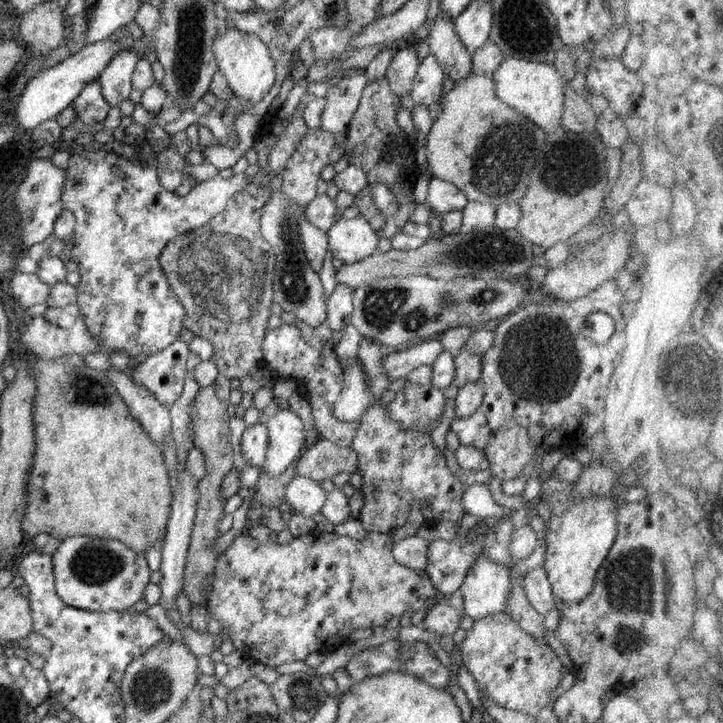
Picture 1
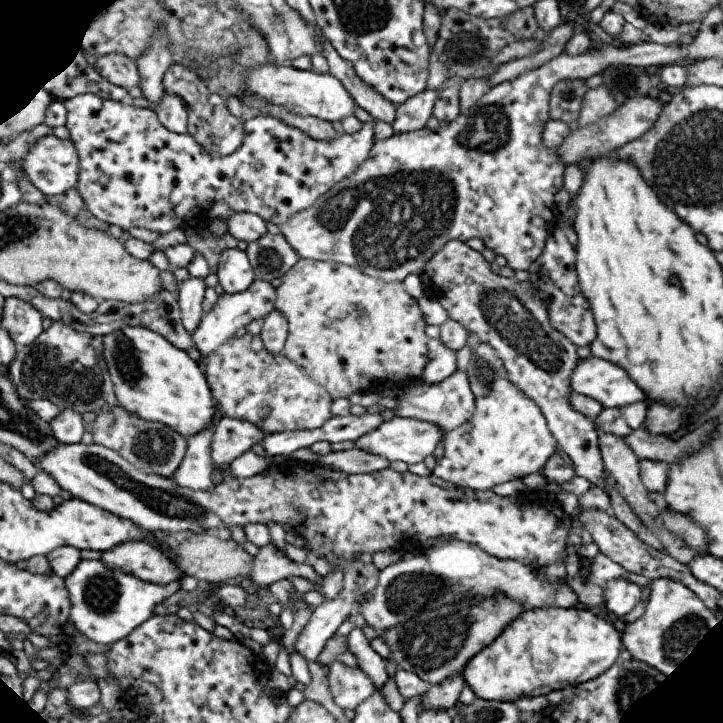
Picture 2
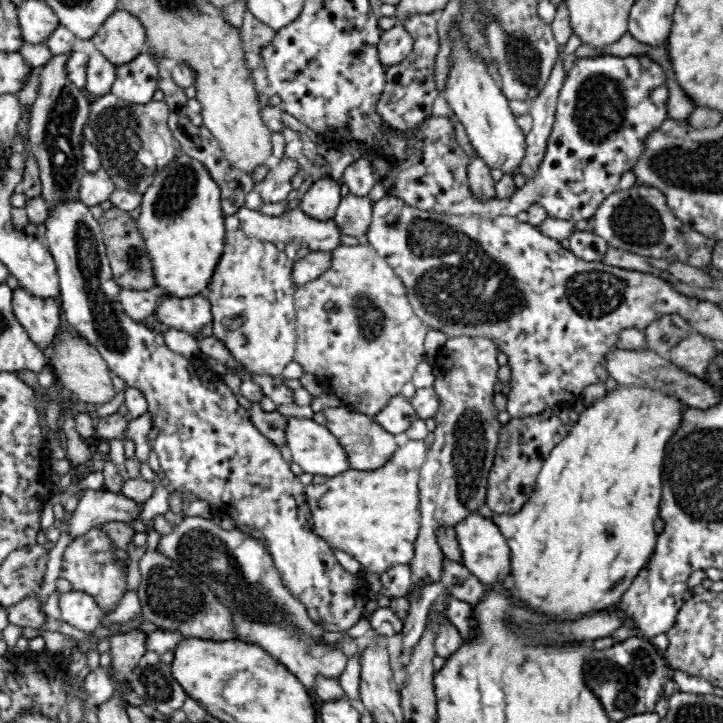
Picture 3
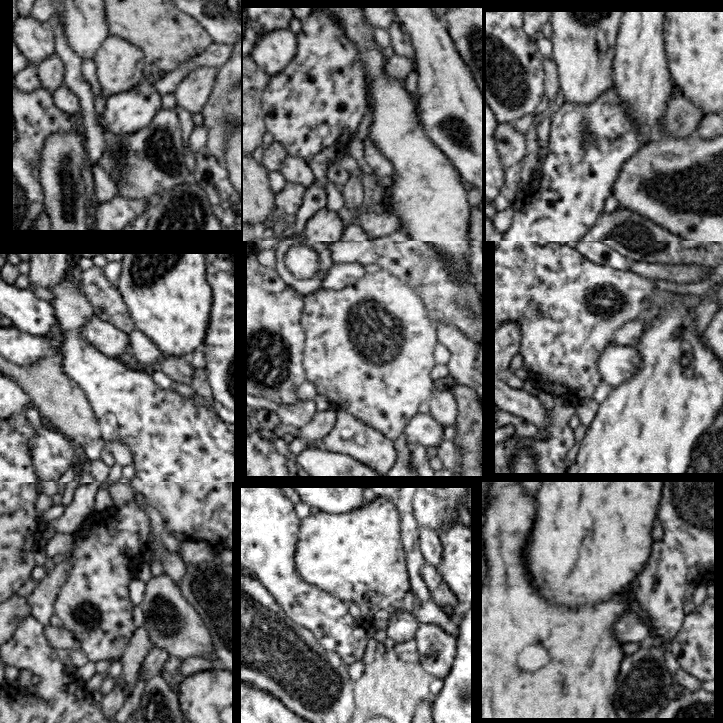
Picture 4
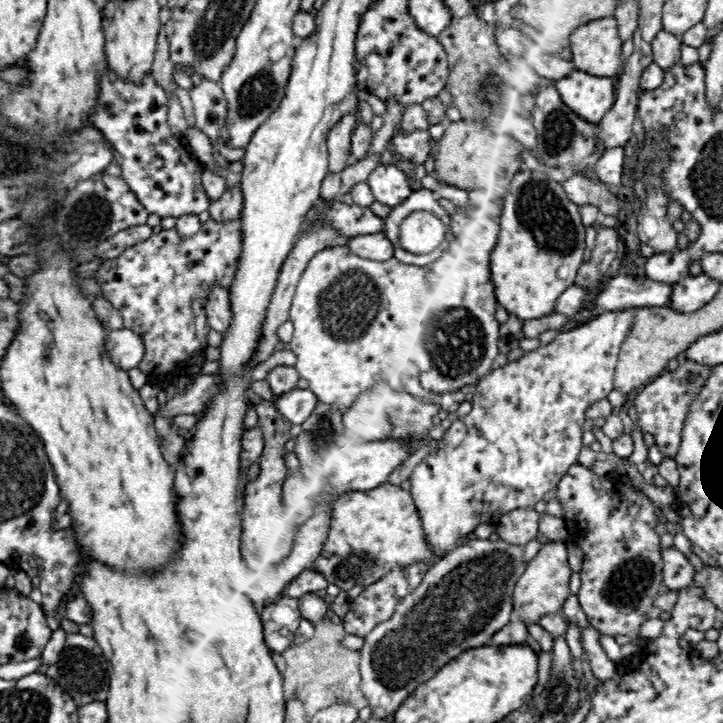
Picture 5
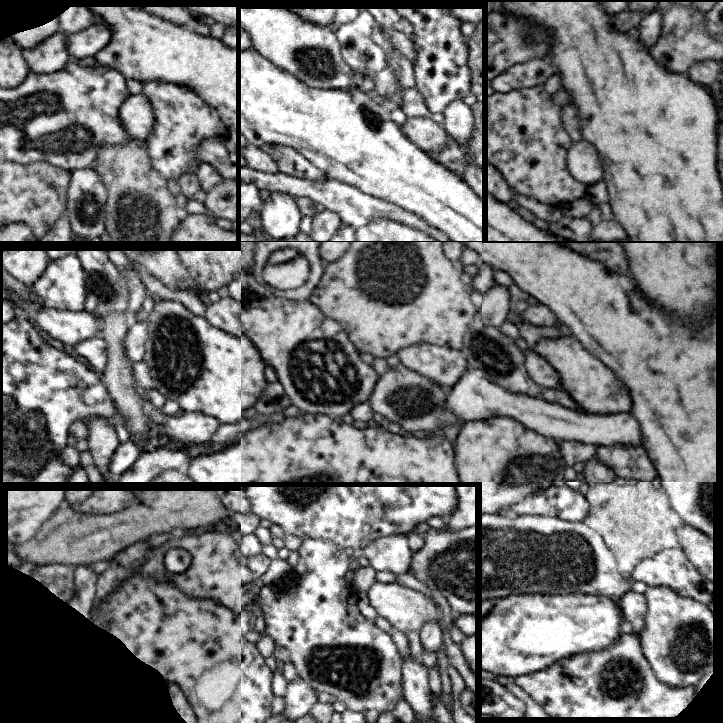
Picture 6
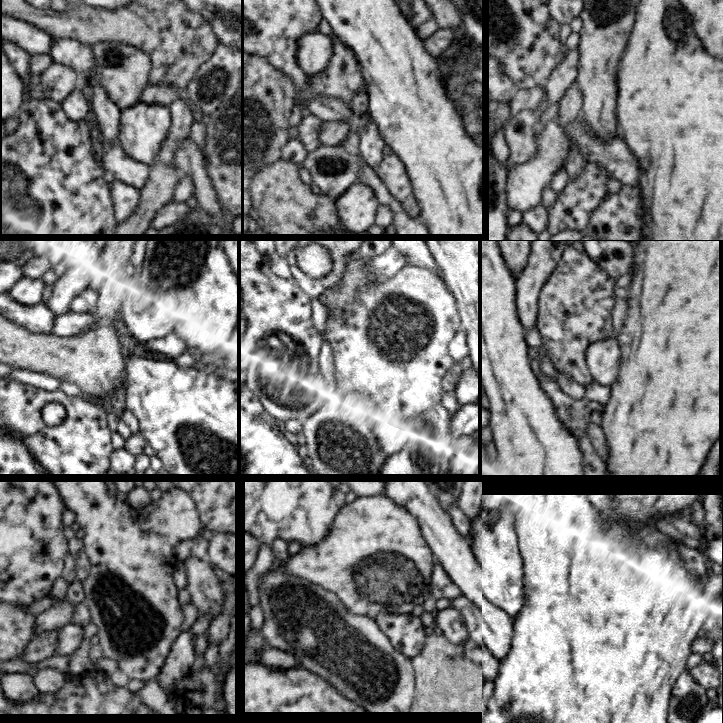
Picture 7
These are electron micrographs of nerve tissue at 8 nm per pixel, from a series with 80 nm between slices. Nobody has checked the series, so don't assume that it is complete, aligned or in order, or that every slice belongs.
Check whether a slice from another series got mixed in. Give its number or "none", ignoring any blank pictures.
1

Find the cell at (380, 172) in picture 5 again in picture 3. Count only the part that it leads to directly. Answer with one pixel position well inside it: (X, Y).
(321, 201)

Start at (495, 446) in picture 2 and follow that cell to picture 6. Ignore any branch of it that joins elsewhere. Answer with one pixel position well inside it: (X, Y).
(499, 467)

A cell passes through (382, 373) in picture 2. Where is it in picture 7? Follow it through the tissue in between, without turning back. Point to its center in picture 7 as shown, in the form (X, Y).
(394, 344)

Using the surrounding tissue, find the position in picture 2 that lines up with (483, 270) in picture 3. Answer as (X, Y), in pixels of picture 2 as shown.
(396, 193)

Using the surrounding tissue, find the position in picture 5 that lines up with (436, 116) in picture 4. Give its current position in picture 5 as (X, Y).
(277, 80)

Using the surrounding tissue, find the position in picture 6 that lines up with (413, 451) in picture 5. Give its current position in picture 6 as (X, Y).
(424, 423)

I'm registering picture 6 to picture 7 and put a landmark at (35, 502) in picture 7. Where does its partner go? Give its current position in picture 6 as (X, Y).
(220, 639)

